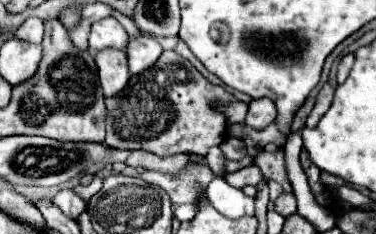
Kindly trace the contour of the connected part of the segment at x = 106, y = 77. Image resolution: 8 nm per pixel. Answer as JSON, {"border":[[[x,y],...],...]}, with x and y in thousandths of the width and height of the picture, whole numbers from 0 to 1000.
{"border":[[[279,205],[253,231],[253,274],[269,342],[269,376],[279,410],[301,410],[332,376],[343,350],[343,282],[338,282],[338,231],[327,214]]]}

